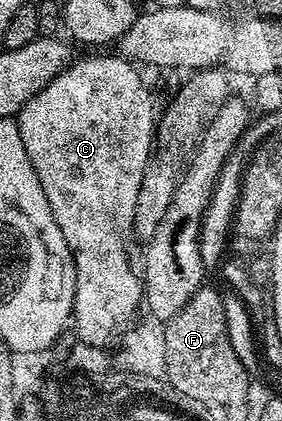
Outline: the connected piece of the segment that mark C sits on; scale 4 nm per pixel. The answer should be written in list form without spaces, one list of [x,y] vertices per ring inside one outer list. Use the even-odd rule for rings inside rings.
[[[118,54],[112,56],[87,56],[84,60],[72,59],[66,70],[57,74],[19,112],[17,123],[21,142],[25,142],[25,154],[29,154],[29,162],[33,162],[33,170],[37,178],[41,180],[41,190],[45,190],[45,198],[49,198],[49,210],[53,210],[53,218],[57,226],[61,226],[61,234],[69,246],[71,255],[75,258],[75,307],[73,309],[73,332],[80,336],[86,343],[88,349],[93,349],[96,345],[103,345],[108,336],[117,334],[119,328],[124,326],[125,319],[129,318],[130,312],[135,312],[135,300],[143,291],[143,282],[136,272],[136,261],[133,259],[133,233],[135,231],[135,211],[137,210],[137,190],[141,190],[141,178],[145,174],[147,164],[151,160],[153,151],[153,141],[155,129],[157,127],[157,108],[151,101],[151,92],[147,89],[145,81],[139,77],[139,72],[134,63],[124,60]]]

